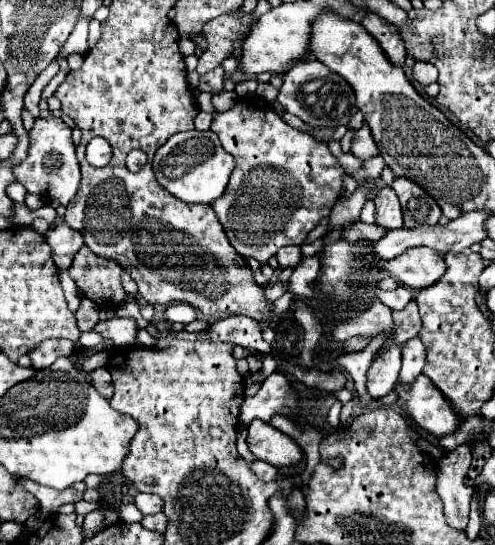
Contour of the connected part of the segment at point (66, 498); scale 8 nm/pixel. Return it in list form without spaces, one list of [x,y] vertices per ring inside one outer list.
[[[23,479],[23,487],[39,499],[41,509],[47,511],[47,513],[57,513],[57,509],[61,505],[77,503],[77,501],[83,499],[83,493],[75,491],[73,487],[71,489],[63,489],[63,491],[55,491],[51,487],[45,487],[45,485],[39,485],[35,481],[27,481],[27,479]]]

